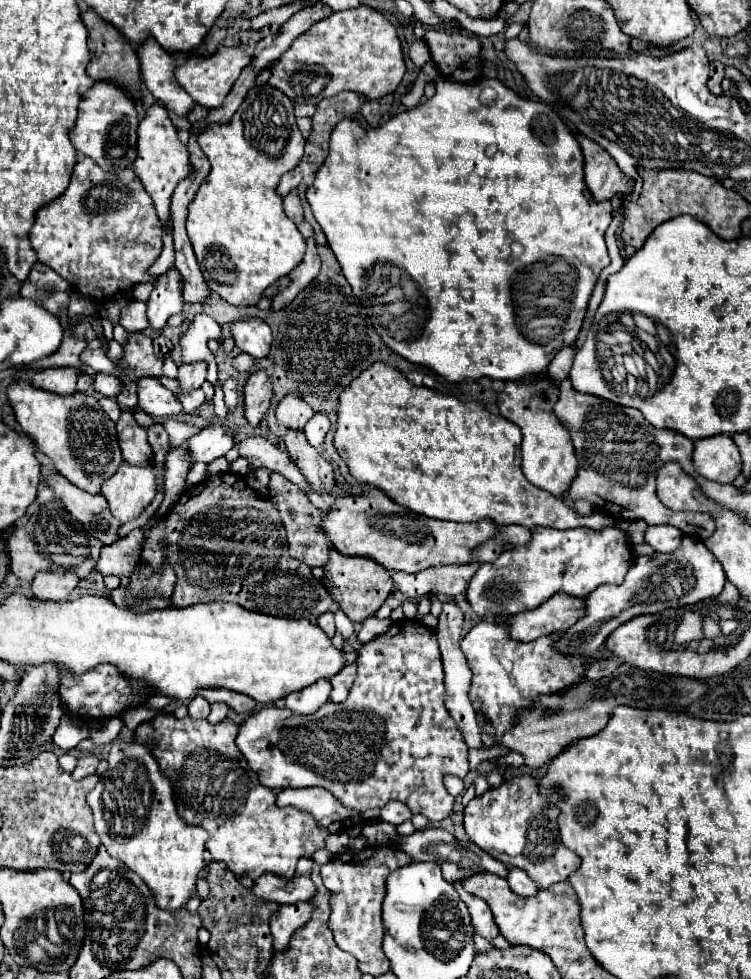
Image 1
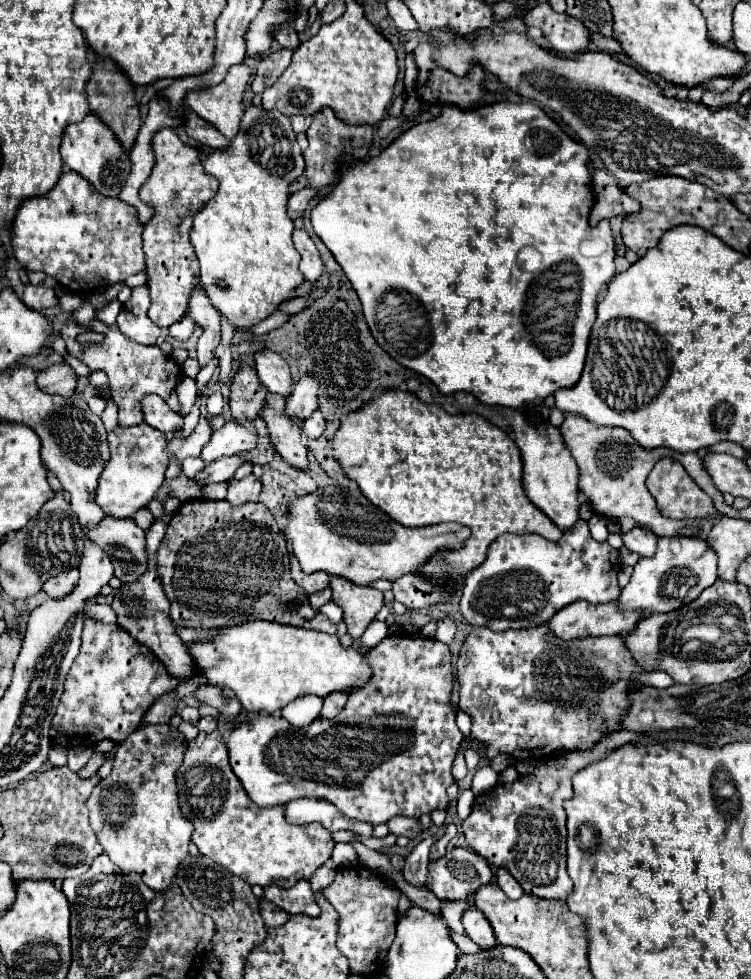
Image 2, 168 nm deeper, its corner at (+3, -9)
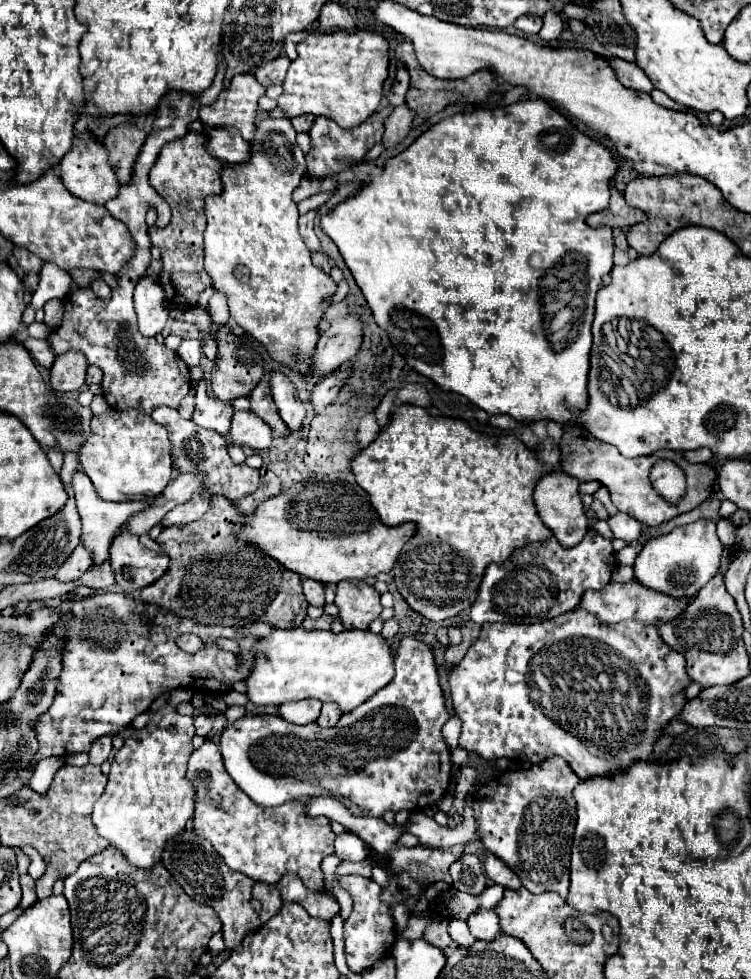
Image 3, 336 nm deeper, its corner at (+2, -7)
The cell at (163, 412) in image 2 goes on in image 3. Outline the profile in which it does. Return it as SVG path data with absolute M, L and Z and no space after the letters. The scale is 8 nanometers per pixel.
M160 406L152 412L152 418L162 424L166 430L168 430L168 438L170 438L170 446L172 446L172 464L178 472L202 472L204 474L204 480L202 480L202 486L198 492L192 494L192 498L180 506L176 506L174 510L170 510L160 526L162 528L168 528L168 526L178 526L178 524L188 524L188 522L194 522L198 520L202 514L206 514L208 506L210 506L210 498L214 494L220 494L228 500L238 500L242 496L248 496L252 494L258 484L260 484L260 476L258 476L258 470L250 468L248 464L234 464L228 456L228 450L226 450L226 438L214 430L206 430L206 428L200 428L196 426L192 420L184 420L178 410L174 408L168 408L168 406Z

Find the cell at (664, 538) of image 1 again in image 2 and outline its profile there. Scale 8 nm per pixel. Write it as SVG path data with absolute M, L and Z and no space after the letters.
M635 526L631 532L623 534L623 544L631 552L637 552L639 556L653 556L657 552L657 536L649 528Z

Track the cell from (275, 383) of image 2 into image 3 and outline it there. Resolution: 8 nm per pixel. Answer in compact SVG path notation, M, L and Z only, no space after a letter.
M270 372L272 374L272 396L274 402L280 410L280 418L284 420L284 424L288 426L290 432L296 432L304 426L306 420L306 404L300 402L300 396L296 392L296 388L292 386L292 382L288 380L288 376L280 374L280 372Z

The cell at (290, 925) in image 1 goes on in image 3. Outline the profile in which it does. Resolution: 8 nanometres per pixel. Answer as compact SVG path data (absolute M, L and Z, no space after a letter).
M256 882L252 888L252 896L256 900L260 900L262 904L262 916L266 916L266 920L270 920L282 906L282 898L280 892L274 884L266 884L266 882Z

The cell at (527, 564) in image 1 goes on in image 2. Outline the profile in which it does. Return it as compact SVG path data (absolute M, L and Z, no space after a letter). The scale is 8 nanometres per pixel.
M579 520L571 530L563 534L563 540L549 542L543 536L535 534L507 534L499 536L489 548L487 560L471 572L463 584L461 596L461 614L471 626L489 626L493 620L501 620L501 632L509 628L535 628L547 624L551 616L567 604L577 600L587 600L591 604L615 602L621 594L617 574L621 570L619 552L613 550L607 542L597 542L585 520Z

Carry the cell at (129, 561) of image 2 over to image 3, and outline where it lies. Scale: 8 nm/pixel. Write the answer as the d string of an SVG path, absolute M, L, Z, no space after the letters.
M120 534L114 542L112 542L112 550L110 550L110 560L112 560L112 568L116 572L116 582L120 584L120 588L124 592L132 592L132 590L140 590L146 588L150 584L154 584L162 574L166 574L168 570L168 554L162 554L162 548L148 536L134 536L134 534Z

